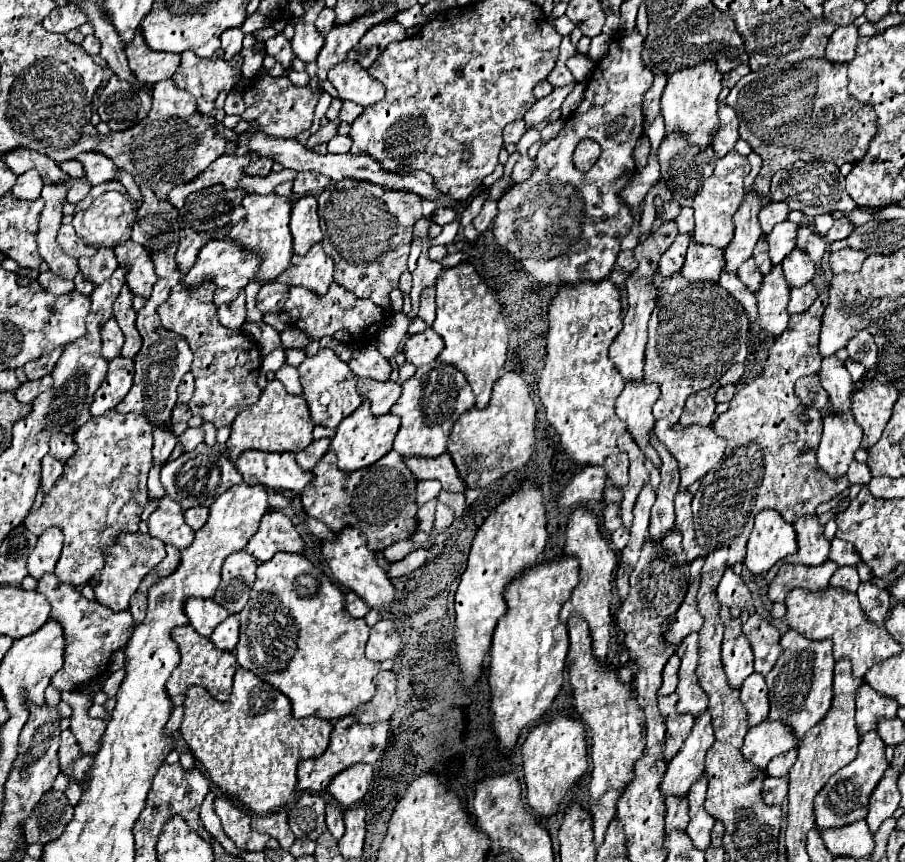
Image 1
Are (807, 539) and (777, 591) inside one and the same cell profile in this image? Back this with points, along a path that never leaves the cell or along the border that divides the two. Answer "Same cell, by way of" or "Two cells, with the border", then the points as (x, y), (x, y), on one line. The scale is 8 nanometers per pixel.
Two cells, with the border (769, 584), (778, 575), (780, 569), (786, 565), (805, 565), (809, 568), (818, 568), (829, 560)

